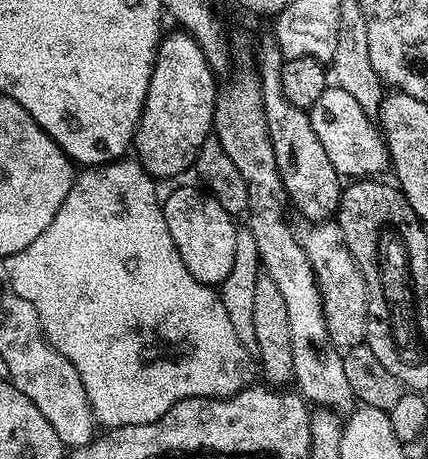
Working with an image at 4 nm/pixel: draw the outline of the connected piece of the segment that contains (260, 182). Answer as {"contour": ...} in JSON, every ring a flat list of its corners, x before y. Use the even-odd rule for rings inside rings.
{"contour":[[244,71,237,79,232,79,225,87,223,84,219,88,212,129,214,138,220,142,222,149,226,149,226,154,230,161,234,161,238,173,242,173,242,181,246,181,246,226,250,233,254,233,254,245,258,245,263,274,278,284,278,290,286,301,295,390,317,408,331,409,337,413,347,412,353,406,354,396,350,381,346,381,344,357,328,336,314,269,306,257,297,232,288,228,290,200,284,192,282,177,278,173,278,161,274,161,274,145,270,141,264,116,262,89,259,78,253,72,251,75]]}

